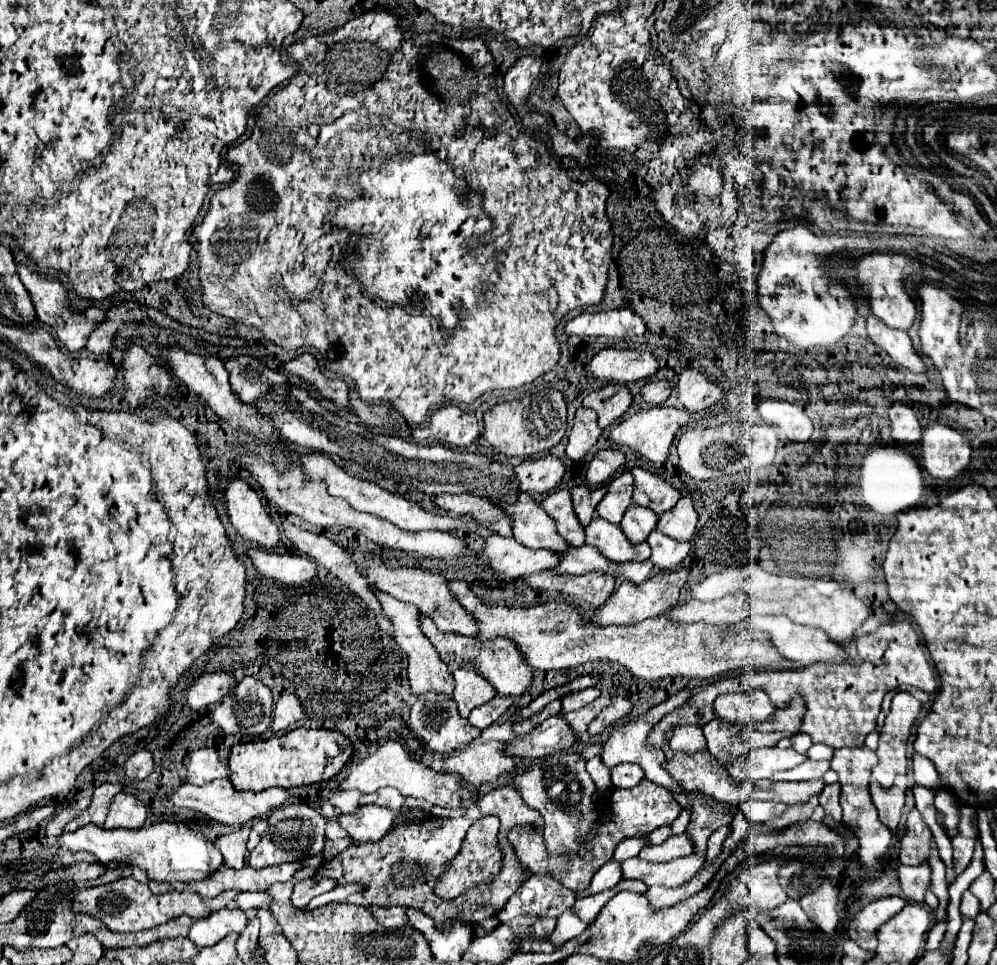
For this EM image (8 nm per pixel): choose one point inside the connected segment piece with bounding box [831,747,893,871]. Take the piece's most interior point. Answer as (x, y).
(854, 765)

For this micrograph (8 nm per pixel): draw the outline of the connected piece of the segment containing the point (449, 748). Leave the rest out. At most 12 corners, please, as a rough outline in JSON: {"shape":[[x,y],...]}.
{"shape":[[427,693],[411,707],[411,729],[439,755],[479,737],[457,703]]}

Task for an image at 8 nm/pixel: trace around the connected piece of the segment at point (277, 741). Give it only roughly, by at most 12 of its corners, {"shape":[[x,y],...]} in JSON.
{"shape":[[333,729],[237,743],[239,791],[335,777],[353,743]]}

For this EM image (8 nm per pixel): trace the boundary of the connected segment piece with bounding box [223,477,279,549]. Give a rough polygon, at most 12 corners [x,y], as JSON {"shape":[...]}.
{"shape":[[239,477],[223,491],[237,533],[259,547],[279,543],[261,497]]}

